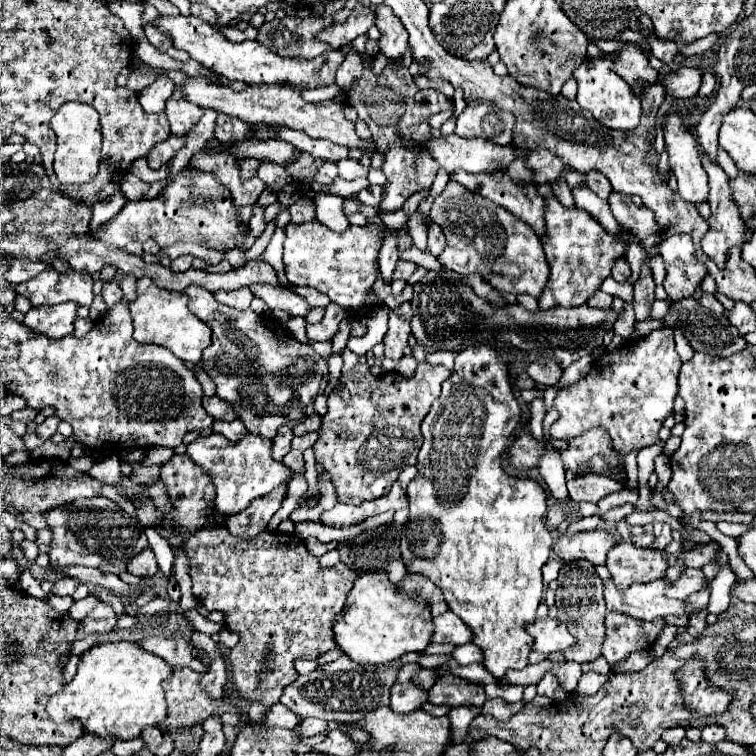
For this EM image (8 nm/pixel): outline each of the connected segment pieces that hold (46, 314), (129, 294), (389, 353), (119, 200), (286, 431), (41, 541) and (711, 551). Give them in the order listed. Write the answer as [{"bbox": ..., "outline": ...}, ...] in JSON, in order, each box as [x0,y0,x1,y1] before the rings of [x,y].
[{"bbox":[24,302,78,338],"outline":[[[62,302],[56,306],[38,306],[30,308],[24,316],[24,324],[32,326],[36,334],[44,334],[48,338],[64,338],[74,332],[74,320],[78,312],[76,302]]]},{"bbox":[120,276,136,304],"outline":[[[122,276],[122,282],[120,282],[120,288],[124,292],[124,300],[128,304],[130,298],[134,298],[134,290],[136,290],[136,280],[132,276]]]},{"bbox":[384,302,412,360],"outline":[[[404,302],[396,310],[390,310],[388,332],[384,336],[386,358],[400,360],[404,356],[404,348],[408,346],[408,336],[410,336],[410,318],[412,318],[410,302]]]},{"bbox":[90,192,124,230],"outline":[[[122,192],[114,194],[114,198],[106,200],[106,202],[100,202],[98,208],[92,208],[92,220],[90,220],[90,230],[96,230],[96,228],[102,228],[102,224],[108,224],[110,218],[114,218],[114,214],[118,214],[118,210],[124,208],[124,198],[122,198]]]},{"bbox":[274,426,294,460],"outline":[[[282,426],[274,438],[274,458],[282,460],[284,454],[290,452],[290,442],[292,442],[294,434],[292,434],[292,428],[290,426]]]},{"bbox":[38,528,52,552],"outline":[[[42,528],[42,530],[38,530],[38,548],[40,548],[40,552],[50,552],[50,546],[52,546],[52,530],[48,530],[48,528]]]},{"bbox":[682,542,720,568],"outline":[[[708,542],[708,544],[702,544],[702,546],[696,546],[694,550],[684,550],[682,552],[682,558],[684,558],[684,564],[690,566],[690,568],[702,568],[706,566],[708,562],[712,562],[718,554],[720,546],[716,542]]]}]

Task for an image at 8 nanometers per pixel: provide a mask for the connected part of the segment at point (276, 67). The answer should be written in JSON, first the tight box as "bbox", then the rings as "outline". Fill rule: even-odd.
{"bbox":[156,16,344,90],"outline":[[[174,16],[174,18],[156,18],[156,26],[162,32],[174,38],[174,46],[186,50],[192,60],[200,62],[202,66],[226,76],[228,80],[240,80],[248,86],[262,86],[262,84],[276,84],[276,86],[294,86],[300,90],[310,88],[326,88],[336,84],[336,70],[344,60],[340,50],[330,50],[330,54],[322,54],[322,58],[314,58],[314,62],[306,62],[304,58],[282,58],[270,52],[260,42],[232,42],[228,40],[218,28],[210,26],[208,22],[196,16]]]}

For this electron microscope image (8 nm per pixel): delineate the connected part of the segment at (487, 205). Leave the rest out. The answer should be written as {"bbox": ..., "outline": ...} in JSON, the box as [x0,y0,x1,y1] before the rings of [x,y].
{"bbox":[430,180,550,298],"outline":[[[450,180],[444,192],[434,200],[430,220],[444,228],[446,248],[438,256],[438,260],[448,270],[454,270],[458,274],[478,272],[486,278],[486,282],[502,292],[510,292],[514,296],[530,294],[534,298],[540,298],[550,276],[542,242],[534,234],[534,230],[530,230],[530,226],[518,222],[518,218],[502,210],[502,206]]]}

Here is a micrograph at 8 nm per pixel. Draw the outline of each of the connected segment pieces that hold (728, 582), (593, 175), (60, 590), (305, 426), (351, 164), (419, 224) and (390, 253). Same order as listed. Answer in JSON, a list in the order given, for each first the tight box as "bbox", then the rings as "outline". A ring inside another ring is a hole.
[{"bbox":[708,552,736,616],"outline":[[[720,552],[716,560],[720,560],[720,562],[724,564],[724,568],[722,568],[722,570],[718,572],[718,576],[710,582],[712,596],[710,596],[710,602],[708,602],[708,612],[718,616],[718,614],[722,614],[722,612],[728,608],[728,602],[730,602],[730,586],[734,584],[736,576],[734,576],[734,572],[726,566],[726,564],[728,564],[726,552]]]},{"bbox":[586,170,610,196],"outline":[[[598,170],[588,172],[588,176],[586,176],[586,186],[588,186],[592,192],[596,192],[598,196],[610,196],[610,182],[608,182],[608,178],[606,178],[602,172],[598,172]]]},{"bbox":[52,576,80,596],"outline":[[[64,576],[60,580],[54,582],[54,588],[52,588],[52,594],[58,594],[58,596],[66,596],[66,594],[74,594],[74,590],[80,586],[80,580],[78,578],[70,578],[70,576]]]},{"bbox":[294,412,322,436],"outline":[[[314,412],[304,422],[300,422],[300,424],[294,426],[294,434],[300,436],[300,434],[306,434],[306,432],[316,432],[320,426],[322,426],[322,416]]]},{"bbox":[338,158,368,180],"outline":[[[344,158],[342,162],[338,162],[338,174],[344,180],[356,180],[359,177],[366,177],[368,170],[363,168],[356,160]]]},{"bbox":[408,209,427,252],"outline":[[[417,209],[409,218],[408,227],[413,244],[418,249],[427,252],[427,226],[424,222],[424,215]]]},{"bbox":[378,236,400,282],"outline":[[[386,236],[384,238],[384,246],[380,250],[380,258],[378,258],[378,266],[380,266],[380,278],[384,278],[386,282],[392,280],[392,272],[396,268],[400,260],[400,252],[396,250],[396,236]]]}]

